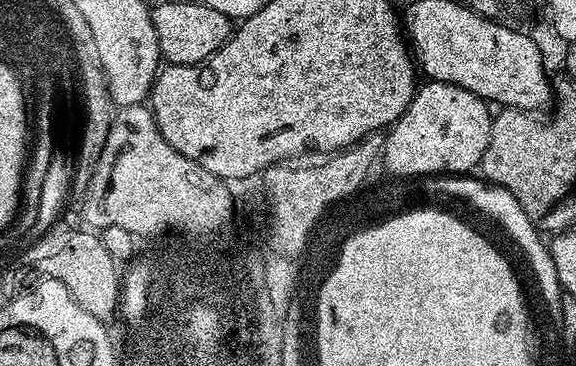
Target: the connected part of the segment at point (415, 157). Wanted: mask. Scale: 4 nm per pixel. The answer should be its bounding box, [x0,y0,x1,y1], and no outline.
[381,81,493,178]

